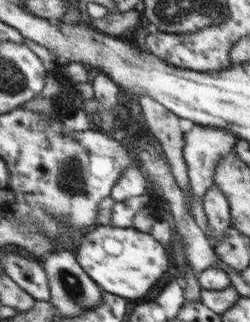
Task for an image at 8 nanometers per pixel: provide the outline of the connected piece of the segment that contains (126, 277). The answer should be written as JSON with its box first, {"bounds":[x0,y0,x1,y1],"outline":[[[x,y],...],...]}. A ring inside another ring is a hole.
{"bounds":[74,225,170,300],"outline":[[[112,225],[93,226],[79,237],[74,254],[78,265],[104,292],[131,300],[140,299],[148,294],[150,288],[164,276],[170,264],[165,246],[154,240],[150,233],[140,232],[134,227],[123,229]]]}

